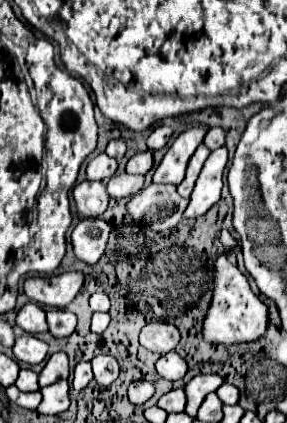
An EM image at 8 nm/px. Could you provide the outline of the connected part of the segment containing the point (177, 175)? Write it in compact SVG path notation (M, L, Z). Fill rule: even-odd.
M191 127L191 129L183 131L173 141L173 145L165 153L163 161L155 169L153 181L155 183L175 183L175 185L179 185L183 181L183 177L185 177L187 163L189 163L191 155L195 153L195 149L201 145L207 129L209 127Z

